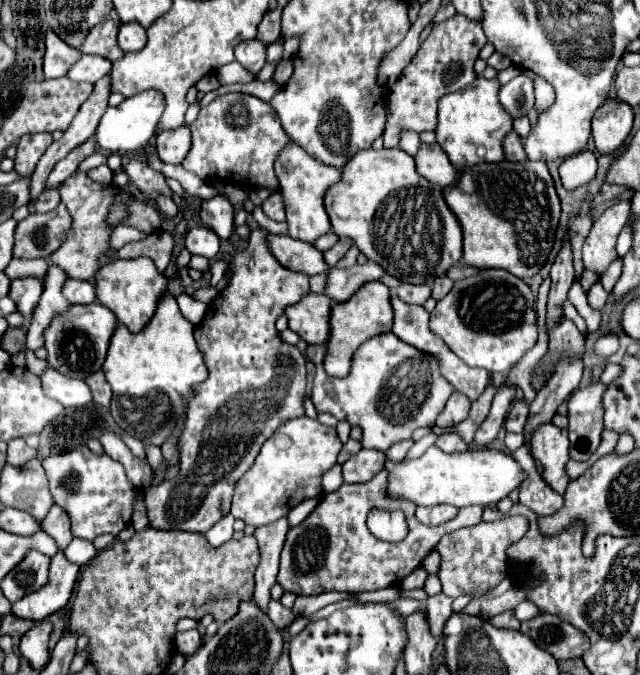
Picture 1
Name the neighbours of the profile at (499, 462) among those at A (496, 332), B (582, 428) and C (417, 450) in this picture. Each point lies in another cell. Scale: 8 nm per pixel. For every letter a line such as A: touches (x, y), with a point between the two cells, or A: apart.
A: apart
B: apart
C: touches (422, 455)

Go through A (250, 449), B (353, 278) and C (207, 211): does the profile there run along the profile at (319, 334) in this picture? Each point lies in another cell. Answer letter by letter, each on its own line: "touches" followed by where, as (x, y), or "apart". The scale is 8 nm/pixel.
A: touches (295, 303)
B: touches (329, 298)
C: apart

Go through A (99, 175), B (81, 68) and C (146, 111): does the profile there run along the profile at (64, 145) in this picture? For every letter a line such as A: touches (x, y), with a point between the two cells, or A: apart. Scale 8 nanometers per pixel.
A: apart
B: touches (100, 79)
C: touches (99, 120)

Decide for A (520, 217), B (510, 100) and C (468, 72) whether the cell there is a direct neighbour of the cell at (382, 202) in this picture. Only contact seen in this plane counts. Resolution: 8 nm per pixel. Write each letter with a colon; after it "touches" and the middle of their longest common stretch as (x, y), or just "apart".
A: touches (459, 223)
B: apart
C: touches (391, 148)

